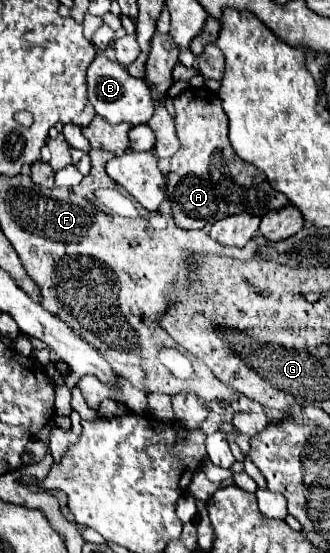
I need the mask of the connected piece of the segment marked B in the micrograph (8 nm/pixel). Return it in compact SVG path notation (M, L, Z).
M98 54L88 68L88 100L94 106L96 114L106 118L110 124L148 124L154 112L154 100L150 96L146 80L130 76L124 66L120 66L118 62L110 62L106 54Z

